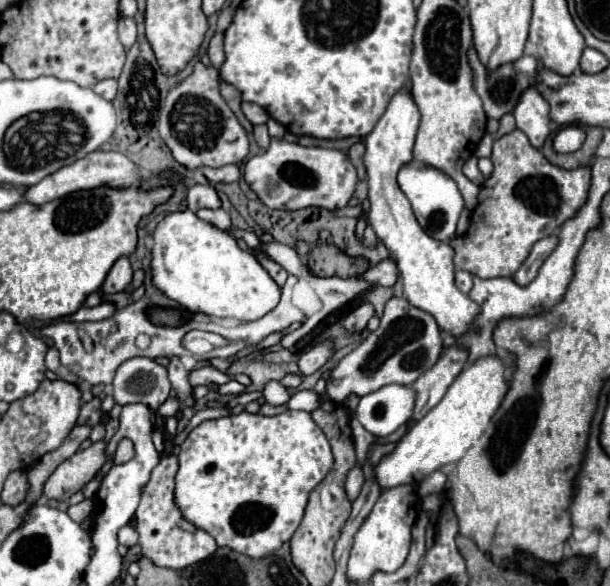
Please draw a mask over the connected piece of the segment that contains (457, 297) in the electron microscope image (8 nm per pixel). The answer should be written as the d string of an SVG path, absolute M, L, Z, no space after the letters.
M402 88L388 104L384 116L378 120L374 130L366 136L366 154L364 154L364 166L368 170L368 202L370 212L368 220L378 236L378 240L390 250L394 256L402 284L404 284L404 296L408 302L420 310L426 310L432 314L440 326L440 330L460 336L464 334L474 316L480 312L478 304L474 304L466 294L462 294L454 284L454 250L448 242L434 240L426 232L422 232L410 202L406 200L406 194L398 186L398 170L412 160L412 148L414 148L414 136L418 132L418 108L412 100L412 96Z

